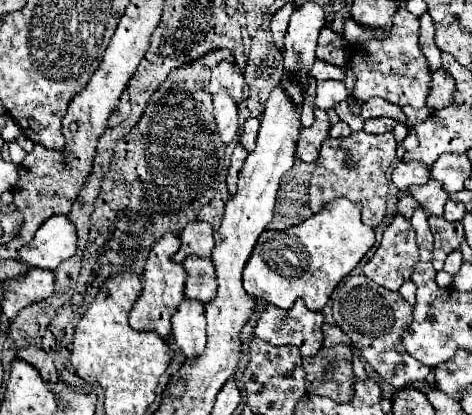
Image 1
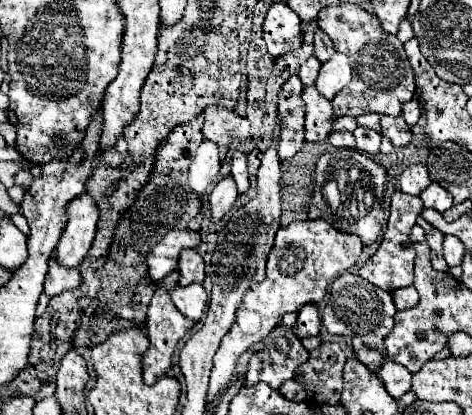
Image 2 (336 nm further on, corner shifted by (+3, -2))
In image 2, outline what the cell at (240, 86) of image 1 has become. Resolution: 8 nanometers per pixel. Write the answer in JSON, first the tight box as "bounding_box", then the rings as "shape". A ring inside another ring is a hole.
{"bounding_box":[203,105,249,159],"shape":[[[209,105],[205,109],[203,135],[207,139],[213,139],[219,145],[219,155],[221,155],[221,159],[225,159],[233,139],[249,137],[249,119],[237,115],[235,111],[227,109],[227,107]]]}

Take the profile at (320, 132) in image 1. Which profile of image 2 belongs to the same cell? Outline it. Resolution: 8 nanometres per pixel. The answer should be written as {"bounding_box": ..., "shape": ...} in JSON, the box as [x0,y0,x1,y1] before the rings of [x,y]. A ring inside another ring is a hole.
{"bounding_box":[303,85,335,141],"shape":[[[311,85],[303,89],[305,99],[305,141],[325,141],[331,127],[335,113],[331,109],[331,101],[319,95],[319,91]]]}

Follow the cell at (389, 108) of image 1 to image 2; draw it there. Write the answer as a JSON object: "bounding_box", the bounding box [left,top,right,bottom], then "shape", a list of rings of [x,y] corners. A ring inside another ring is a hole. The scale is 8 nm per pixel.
{"bounding_box":[381,115,413,147],"shape":[[[389,115],[381,117],[381,133],[383,133],[383,137],[391,139],[391,143],[395,147],[407,145],[413,135],[411,127],[405,123],[403,117],[389,117]]]}

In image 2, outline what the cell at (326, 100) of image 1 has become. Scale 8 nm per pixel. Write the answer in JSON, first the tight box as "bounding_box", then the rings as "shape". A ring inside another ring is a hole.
{"bounding_box":[315,53,351,99],"shape":[[[335,53],[327,63],[321,65],[321,71],[319,71],[319,77],[315,81],[315,87],[317,91],[327,97],[327,99],[333,99],[351,79],[351,63],[345,55],[341,53]]]}

